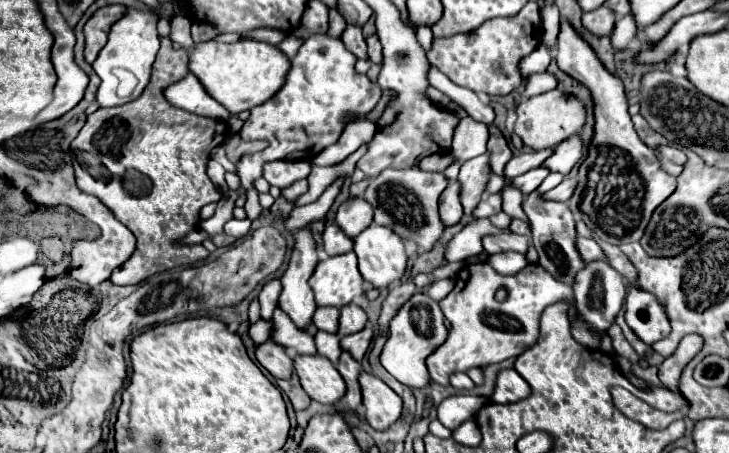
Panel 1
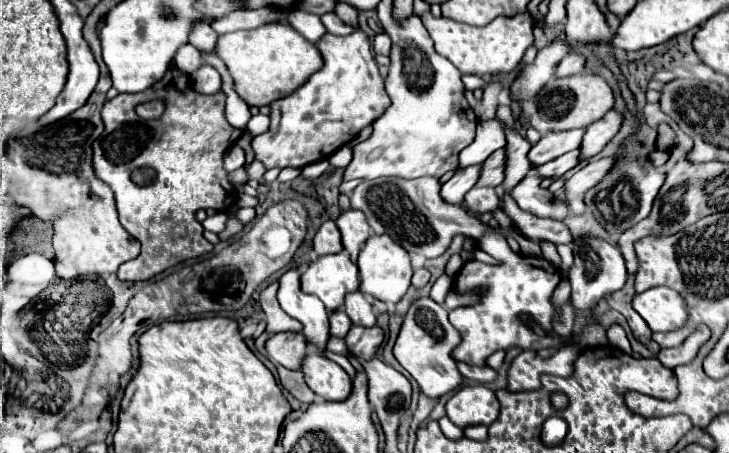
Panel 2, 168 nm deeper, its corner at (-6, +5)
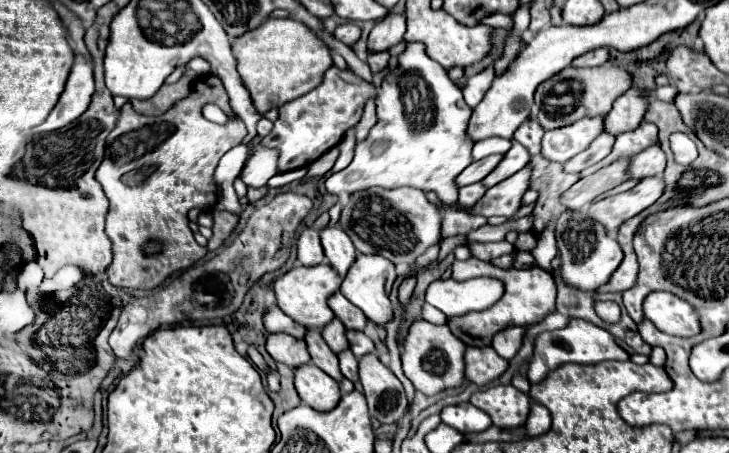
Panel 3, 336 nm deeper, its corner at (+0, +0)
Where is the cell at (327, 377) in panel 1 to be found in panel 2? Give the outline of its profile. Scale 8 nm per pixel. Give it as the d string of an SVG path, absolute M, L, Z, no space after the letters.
M318 353L306 355L302 361L302 373L308 387L326 401L342 401L352 391L352 381L346 371Z

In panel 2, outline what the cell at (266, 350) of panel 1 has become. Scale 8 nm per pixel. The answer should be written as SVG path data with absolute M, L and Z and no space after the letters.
M278 333L266 341L266 353L286 369L300 369L306 357L306 339L302 333Z

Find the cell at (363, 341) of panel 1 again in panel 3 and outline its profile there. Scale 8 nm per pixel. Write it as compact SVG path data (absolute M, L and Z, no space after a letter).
M346 330L346 338L348 338L348 344L350 344L350 350L356 358L362 358L364 354L370 354L374 350L374 342L364 334L364 332L358 332L358 330Z

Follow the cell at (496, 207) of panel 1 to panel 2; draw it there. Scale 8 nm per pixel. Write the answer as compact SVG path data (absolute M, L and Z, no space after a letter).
M472 187L464 199L476 215L490 213L498 207L498 195L492 187Z

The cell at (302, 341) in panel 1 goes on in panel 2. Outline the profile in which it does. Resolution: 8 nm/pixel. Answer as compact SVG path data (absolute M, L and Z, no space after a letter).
M328 350L324 351L324 355L332 361L336 362L338 365L340 365L351 378L355 377L356 370L346 357L344 357L343 355L332 353Z

